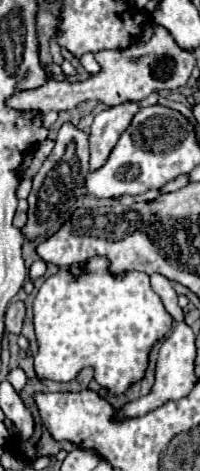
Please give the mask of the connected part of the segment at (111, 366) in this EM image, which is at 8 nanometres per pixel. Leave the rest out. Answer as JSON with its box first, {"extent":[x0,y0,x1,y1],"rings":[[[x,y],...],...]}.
{"extent":[33,257,173,395],"rings":[[[95,257],[89,261],[83,275],[71,277],[67,271],[59,271],[57,275],[49,277],[37,291],[37,297],[33,301],[35,335],[39,339],[39,353],[35,355],[37,379],[71,381],[83,367],[93,367],[97,383],[107,387],[113,395],[119,395],[131,383],[143,377],[149,349],[155,345],[155,341],[167,335],[173,319],[163,307],[161,297],[151,289],[149,275],[133,271],[123,279],[115,279],[107,271],[107,265],[107,259]]]}

